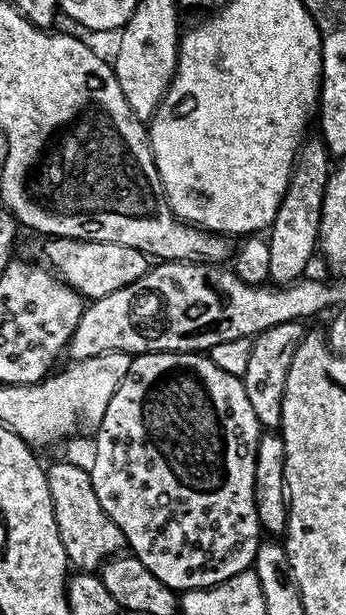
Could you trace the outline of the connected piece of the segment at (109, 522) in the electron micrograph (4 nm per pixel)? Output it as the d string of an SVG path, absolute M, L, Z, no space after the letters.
M55 462L46 467L49 496L53 500L53 512L57 520L57 532L61 536L61 544L65 544L67 561L76 571L95 572L100 569L101 563L114 558L124 549L123 533L117 524L101 508L101 500L97 500L97 492L93 492L93 480L86 469L83 470L75 462Z

